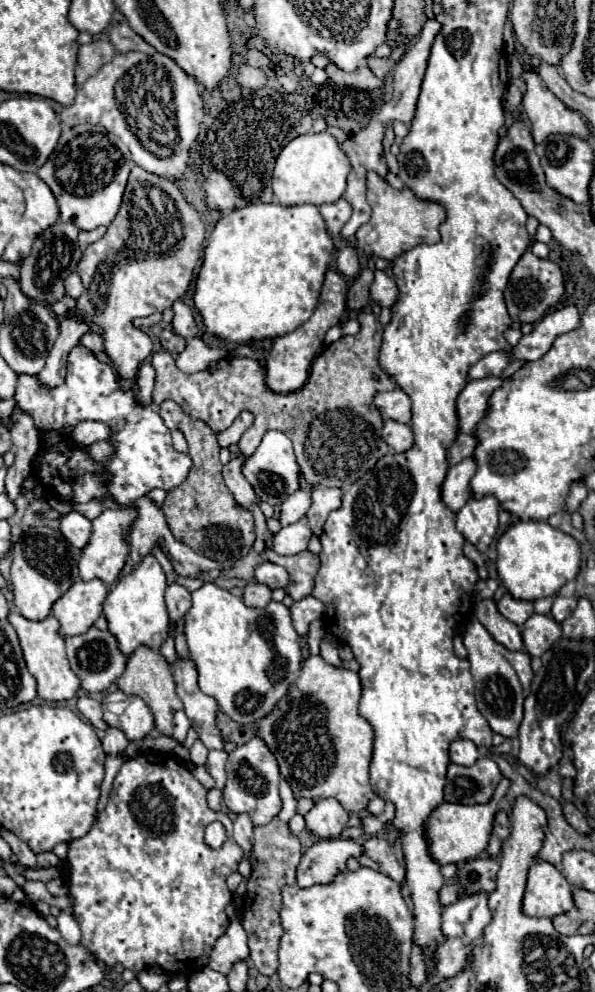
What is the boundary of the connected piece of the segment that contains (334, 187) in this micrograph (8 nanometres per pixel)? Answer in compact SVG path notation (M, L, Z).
M306 133L292 139L278 155L272 173L274 199L280 205L324 205L342 197L348 177L348 157L340 153L340 143L328 133Z

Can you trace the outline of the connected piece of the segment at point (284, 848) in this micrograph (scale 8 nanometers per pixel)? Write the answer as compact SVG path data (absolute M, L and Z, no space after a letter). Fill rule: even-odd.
M274 817L268 825L254 829L254 849L250 853L252 875L248 879L248 897L242 909L242 917L244 917L242 927L248 935L250 959L262 975L272 975L278 969L278 943L282 937L280 889L284 885L296 883L296 867L300 863L300 857L302 853L300 853L298 837L288 833L288 823Z

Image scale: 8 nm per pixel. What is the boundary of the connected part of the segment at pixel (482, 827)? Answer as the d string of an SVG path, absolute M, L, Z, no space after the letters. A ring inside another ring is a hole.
M502 779L500 785L496 787L492 799L488 803L476 803L476 805L460 805L460 803L442 803L428 819L426 831L430 837L430 851L432 857L440 863L440 865L448 865L448 863L460 863L460 861L468 861L474 859L476 855L480 855L490 839L492 833L492 823L494 823L494 815L498 811L498 803L504 797L504 793L508 791L508 781Z

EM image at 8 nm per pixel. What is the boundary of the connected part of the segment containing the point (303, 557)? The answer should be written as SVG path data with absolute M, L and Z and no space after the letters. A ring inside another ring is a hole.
M266 545L266 557L272 563L282 565L290 573L290 583L286 587L292 601L300 601L312 593L312 581L316 575L316 569L320 567L318 555L312 555L310 551L302 551L292 557L280 557L278 553L272 553L272 545Z

